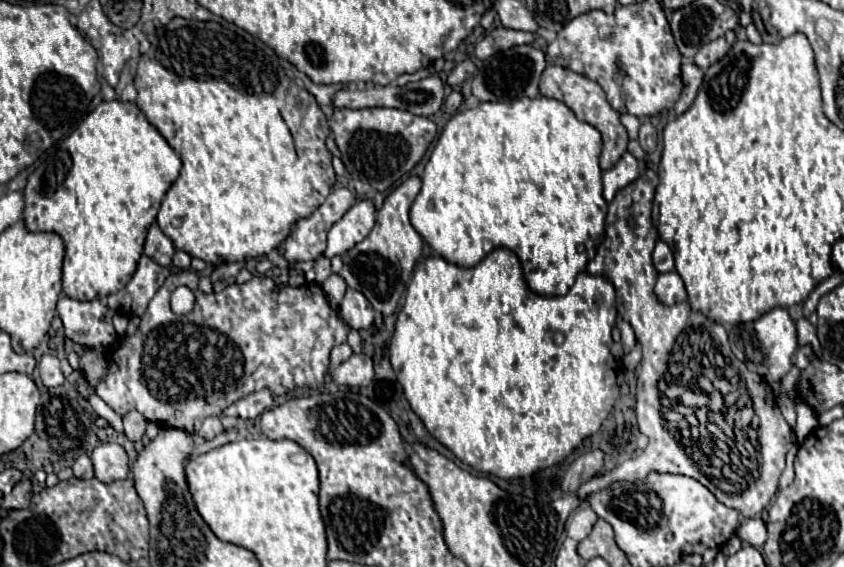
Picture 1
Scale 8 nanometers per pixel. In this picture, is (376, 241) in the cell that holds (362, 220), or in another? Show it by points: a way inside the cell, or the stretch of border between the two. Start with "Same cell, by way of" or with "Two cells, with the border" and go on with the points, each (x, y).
Two cells, with the border (342, 256), (370, 234), (370, 231), (372, 231), (376, 224), (377, 211)

